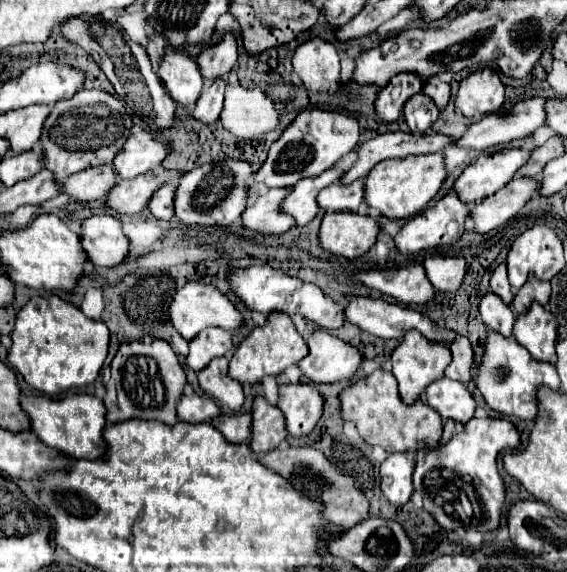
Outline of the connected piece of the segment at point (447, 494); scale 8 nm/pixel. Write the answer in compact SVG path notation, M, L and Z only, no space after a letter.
M471 419L469 423L445 423L443 439L435 449L421 449L413 473L413 487L423 497L423 507L447 531L459 527L495 531L503 517L505 483L497 471L501 451L517 449L519 431L505 419Z

